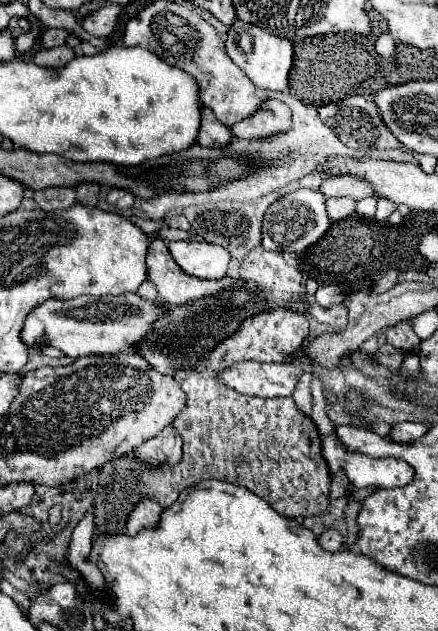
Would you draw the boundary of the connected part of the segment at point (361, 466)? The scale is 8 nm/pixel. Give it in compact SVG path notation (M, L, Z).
M337 436L323 438L323 456L329 464L331 474L339 468L347 472L349 482L355 488L379 486L379 488L395 488L407 486L413 480L413 468L399 458L369 458L365 454L345 452Z

